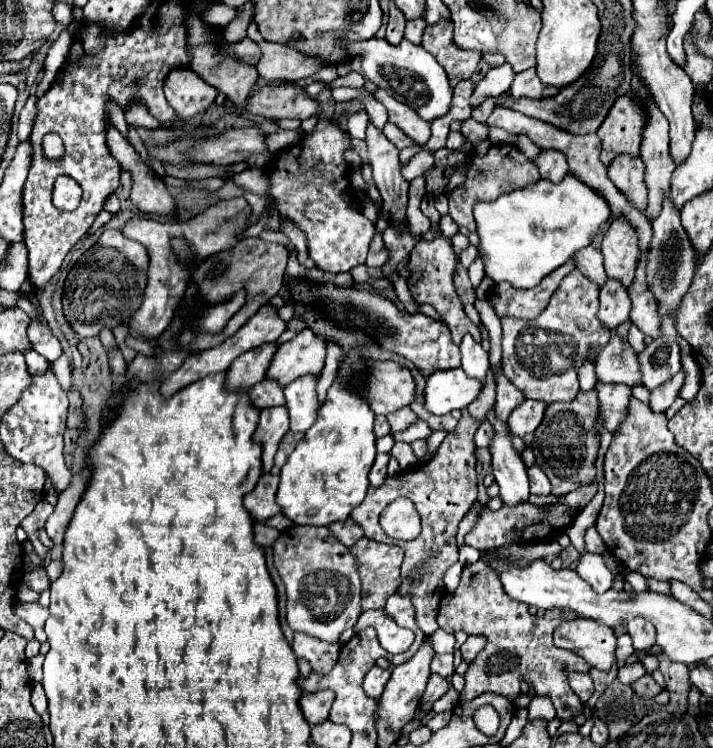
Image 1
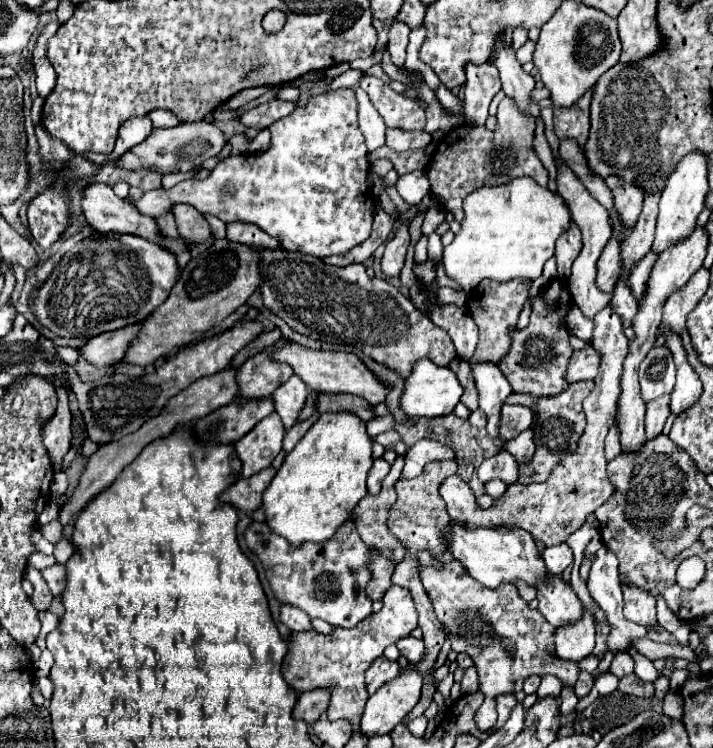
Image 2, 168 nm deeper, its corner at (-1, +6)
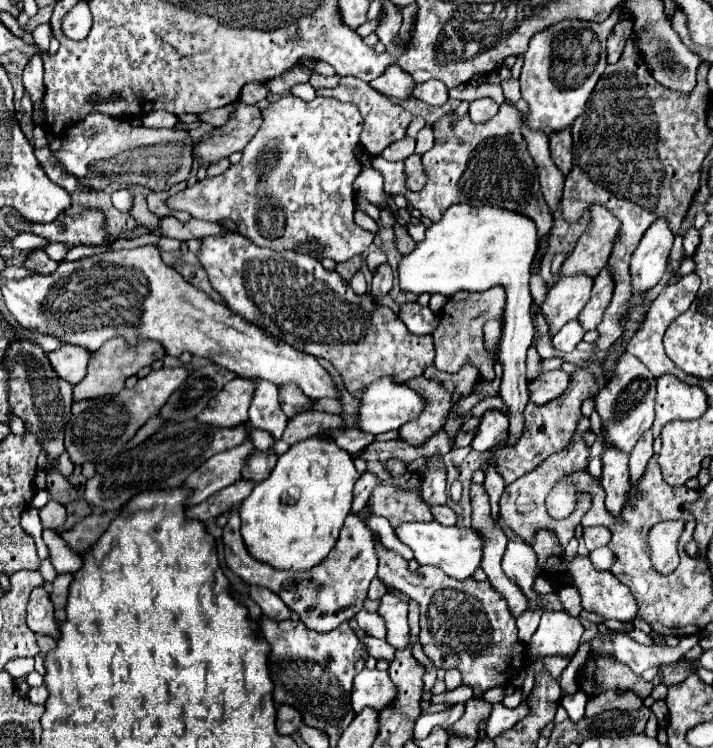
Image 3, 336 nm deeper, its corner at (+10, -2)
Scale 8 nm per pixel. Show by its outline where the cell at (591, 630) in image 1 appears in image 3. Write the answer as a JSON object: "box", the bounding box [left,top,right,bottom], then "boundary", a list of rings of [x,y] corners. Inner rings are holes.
{"box":[501,540,539,608],"boundary":[[[509,540],[503,560],[501,560],[503,572],[507,574],[509,580],[513,580],[523,594],[529,598],[531,608],[539,608],[539,596],[531,590],[533,580],[537,576],[537,556],[533,552],[533,548],[521,540]]]}

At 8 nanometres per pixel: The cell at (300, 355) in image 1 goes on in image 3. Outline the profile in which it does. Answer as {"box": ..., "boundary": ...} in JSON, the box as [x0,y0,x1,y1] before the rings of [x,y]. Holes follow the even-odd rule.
{"box":[197,378,253,428],"boundary":[[[235,378],[225,388],[209,400],[205,412],[197,416],[203,424],[213,424],[215,428],[235,428],[247,422],[247,408],[253,398],[253,384],[247,378]]]}

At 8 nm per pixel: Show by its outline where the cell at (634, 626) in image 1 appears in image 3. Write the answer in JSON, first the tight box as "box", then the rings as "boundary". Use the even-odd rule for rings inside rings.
{"box":[533,528,637,622],"boundary":[[[541,528],[535,534],[533,540],[533,550],[537,554],[537,568],[539,568],[539,576],[547,576],[551,578],[551,582],[555,586],[575,586],[581,594],[581,606],[583,610],[589,612],[597,612],[605,618],[613,618],[613,620],[621,620],[621,622],[631,622],[637,614],[637,602],[631,596],[629,588],[623,586],[609,570],[597,570],[593,568],[589,556],[579,556],[575,554],[575,558],[567,558],[563,546],[559,544],[557,536],[553,536],[553,530]]]}

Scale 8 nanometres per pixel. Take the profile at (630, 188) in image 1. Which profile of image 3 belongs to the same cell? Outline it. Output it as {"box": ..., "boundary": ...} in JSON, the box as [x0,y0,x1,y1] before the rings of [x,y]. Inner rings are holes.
{"box":[561,206,619,278],"boundary":[[[603,206],[591,208],[591,220],[581,238],[577,240],[575,250],[563,262],[561,276],[587,274],[597,278],[597,272],[605,268],[607,258],[613,250],[613,238],[619,232],[619,220]]]}

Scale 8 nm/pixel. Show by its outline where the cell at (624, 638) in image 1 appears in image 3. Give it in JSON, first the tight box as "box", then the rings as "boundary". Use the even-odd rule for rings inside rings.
{"box":[561,688,587,722],"boundary":[[[581,688],[573,696],[569,696],[567,700],[565,700],[565,696],[561,698],[561,706],[567,710],[571,722],[579,722],[585,716],[586,704],[587,694]]]}

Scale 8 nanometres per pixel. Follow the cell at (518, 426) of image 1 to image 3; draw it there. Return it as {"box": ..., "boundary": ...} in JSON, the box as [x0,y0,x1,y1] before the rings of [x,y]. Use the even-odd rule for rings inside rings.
{"box":[471,410,509,452],"boundary":[[[489,410],[481,416],[481,424],[471,440],[471,448],[477,452],[491,450],[495,444],[507,438],[509,418],[497,410]]]}

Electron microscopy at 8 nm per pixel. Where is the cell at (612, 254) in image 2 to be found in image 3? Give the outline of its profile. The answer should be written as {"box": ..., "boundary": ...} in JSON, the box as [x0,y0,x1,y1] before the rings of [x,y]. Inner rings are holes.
{"box":[539,276,593,336],"boundary":[[[589,276],[561,278],[549,292],[539,312],[545,316],[549,324],[549,334],[555,336],[569,320],[573,320],[587,304],[593,288],[593,280]]]}

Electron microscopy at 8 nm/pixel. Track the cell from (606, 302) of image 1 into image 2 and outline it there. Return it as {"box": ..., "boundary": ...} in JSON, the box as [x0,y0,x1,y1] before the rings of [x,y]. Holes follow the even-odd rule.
{"box":[440,304,628,546],"boundary":[[[610,304],[594,316],[594,348],[602,354],[602,364],[600,374],[594,378],[596,386],[584,400],[588,424],[578,442],[578,452],[570,454],[562,464],[558,464],[552,470],[550,478],[542,484],[510,484],[506,494],[486,510],[478,506],[474,492],[460,476],[450,476],[440,486],[440,496],[448,506],[450,520],[460,520],[464,528],[522,528],[530,532],[534,540],[552,546],[566,542],[566,538],[584,524],[586,516],[590,516],[598,506],[602,506],[612,496],[614,488],[606,476],[604,438],[608,434],[608,428],[614,424],[616,400],[620,396],[620,376],[624,370],[624,356],[628,354],[628,338],[622,330],[622,320],[612,312]]]}

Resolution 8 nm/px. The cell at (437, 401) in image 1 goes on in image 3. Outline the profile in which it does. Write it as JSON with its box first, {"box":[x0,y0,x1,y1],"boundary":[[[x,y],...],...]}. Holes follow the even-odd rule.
{"box":[357,378,425,434],"boundary":[[[381,378],[365,386],[365,390],[361,392],[361,404],[357,408],[357,428],[369,434],[399,430],[405,422],[415,420],[421,414],[423,406],[425,406],[425,400],[417,392],[413,392],[403,384],[395,384],[389,378]]]}

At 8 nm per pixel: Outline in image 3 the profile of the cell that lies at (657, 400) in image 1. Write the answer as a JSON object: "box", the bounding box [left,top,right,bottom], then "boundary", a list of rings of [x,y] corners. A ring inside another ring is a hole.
{"box":[629,432,653,488],"boundary":[[[645,432],[645,436],[641,436],[641,440],[635,444],[635,448],[631,450],[629,456],[629,472],[631,472],[631,484],[637,488],[649,458],[653,456],[653,436],[651,432]]]}

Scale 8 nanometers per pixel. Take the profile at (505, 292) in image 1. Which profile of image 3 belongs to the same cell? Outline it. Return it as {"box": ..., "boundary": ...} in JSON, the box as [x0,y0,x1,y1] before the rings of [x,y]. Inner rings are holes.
{"box":[433,288,505,380],"boundary":[[[489,288],[485,292],[467,292],[467,294],[465,292],[457,292],[457,294],[453,294],[445,302],[443,310],[439,312],[439,326],[433,332],[433,338],[435,338],[435,366],[439,370],[443,370],[443,372],[455,374],[463,366],[463,362],[471,360],[479,368],[481,376],[485,376],[487,380],[493,380],[495,378],[495,370],[491,366],[491,356],[485,350],[485,344],[481,340],[483,338],[483,324],[487,320],[493,320],[493,318],[503,318],[503,312],[505,312],[505,290],[503,288]]]}

